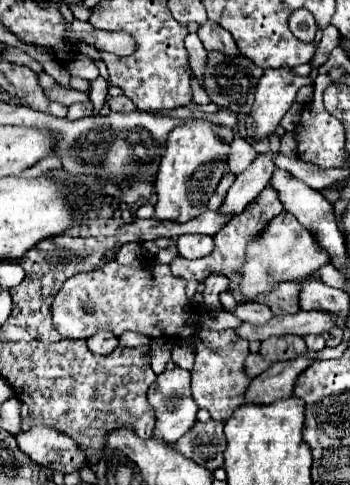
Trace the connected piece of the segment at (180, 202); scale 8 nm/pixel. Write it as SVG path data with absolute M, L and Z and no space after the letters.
M188 120L184 126L178 126L168 136L166 156L160 162L158 176L154 182L154 192L158 196L154 220L170 220L170 222L188 222L196 216L200 216L210 196L214 194L222 174L226 172L226 156L228 156L228 144L220 142L216 134L212 132L216 124L206 120Z

